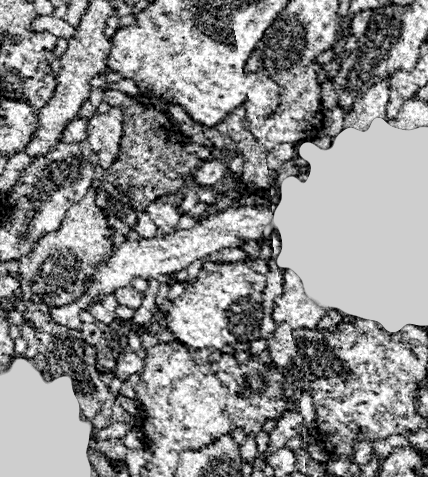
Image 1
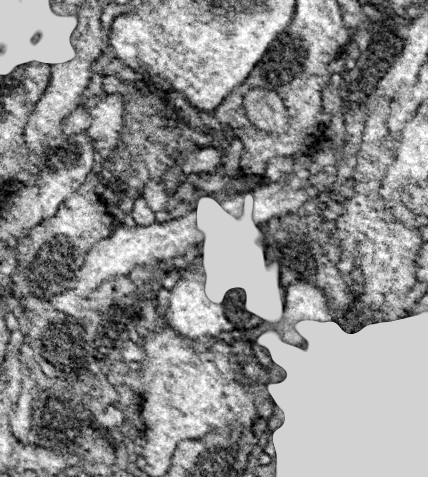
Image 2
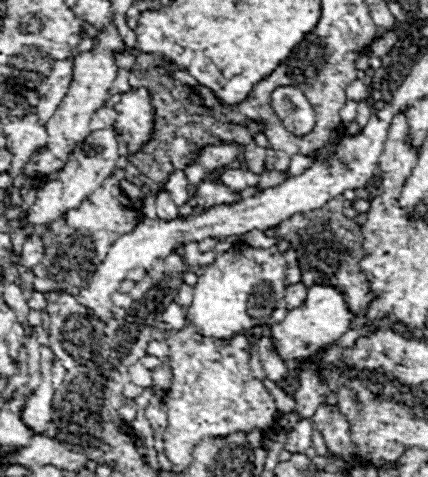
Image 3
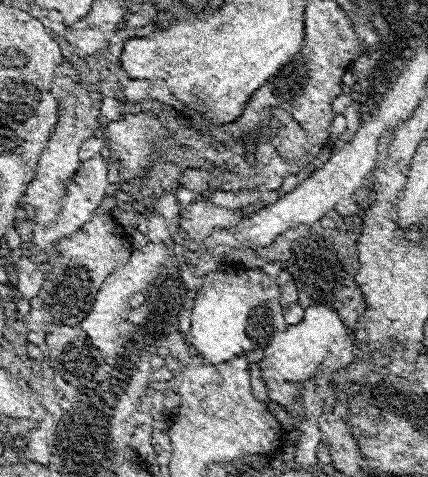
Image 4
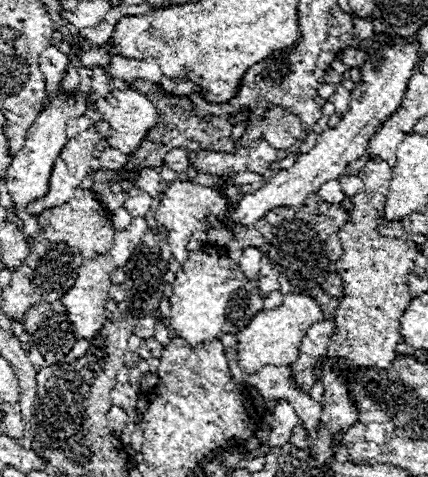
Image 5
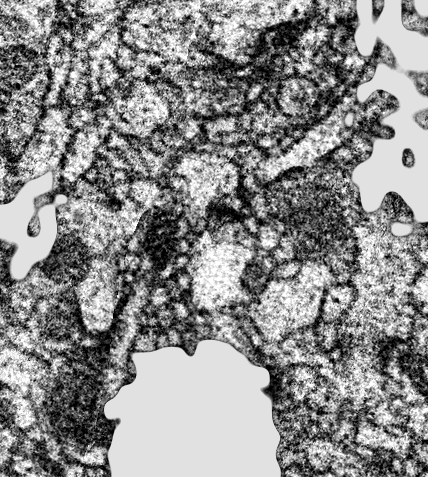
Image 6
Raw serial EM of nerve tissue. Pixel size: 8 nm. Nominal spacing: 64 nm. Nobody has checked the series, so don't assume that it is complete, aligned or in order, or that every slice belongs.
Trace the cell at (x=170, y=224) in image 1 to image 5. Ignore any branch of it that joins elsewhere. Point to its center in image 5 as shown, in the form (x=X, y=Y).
(x=149, y=179)

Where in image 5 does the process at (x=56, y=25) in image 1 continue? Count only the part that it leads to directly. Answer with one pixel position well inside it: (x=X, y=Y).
(x=88, y=14)

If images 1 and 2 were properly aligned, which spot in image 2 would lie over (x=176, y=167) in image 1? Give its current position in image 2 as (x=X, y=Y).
(x=173, y=154)

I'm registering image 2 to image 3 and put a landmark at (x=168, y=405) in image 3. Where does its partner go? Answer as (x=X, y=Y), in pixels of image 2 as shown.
(x=147, y=410)

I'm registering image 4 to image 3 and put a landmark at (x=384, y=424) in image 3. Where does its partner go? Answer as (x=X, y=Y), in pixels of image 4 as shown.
(x=388, y=438)

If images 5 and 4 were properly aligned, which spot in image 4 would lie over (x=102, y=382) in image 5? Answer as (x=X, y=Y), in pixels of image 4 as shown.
(x=126, y=405)

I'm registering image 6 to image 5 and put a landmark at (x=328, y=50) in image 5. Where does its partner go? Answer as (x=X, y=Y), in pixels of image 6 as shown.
(x=340, y=16)

